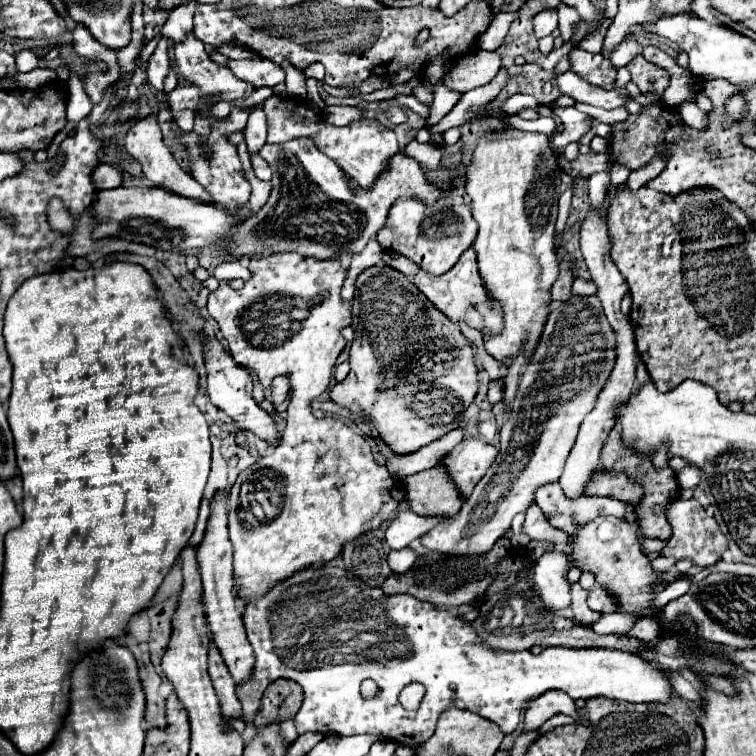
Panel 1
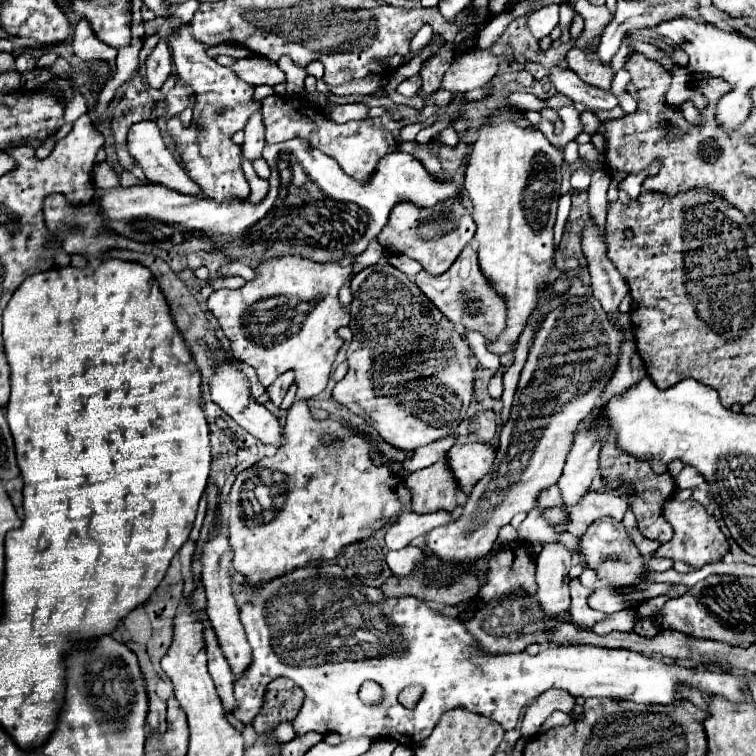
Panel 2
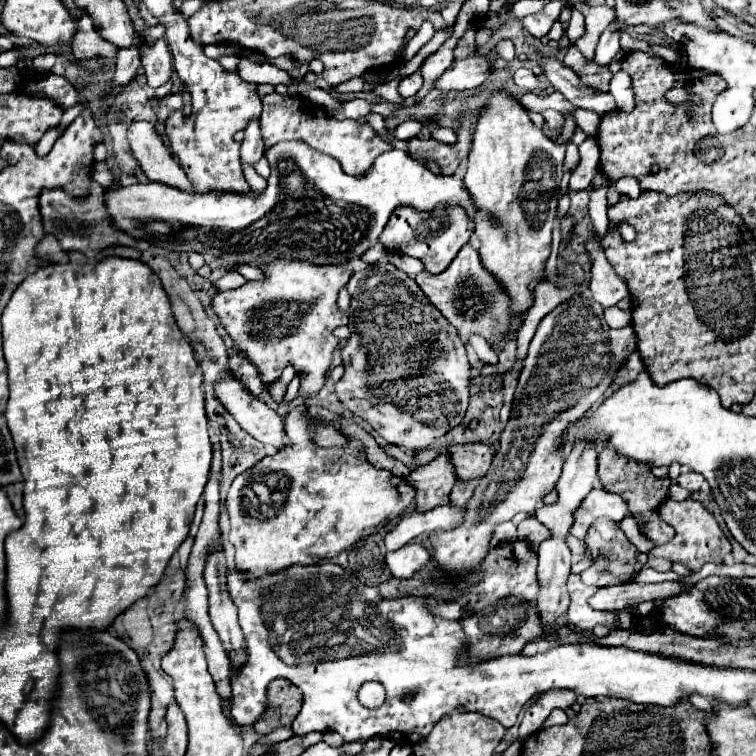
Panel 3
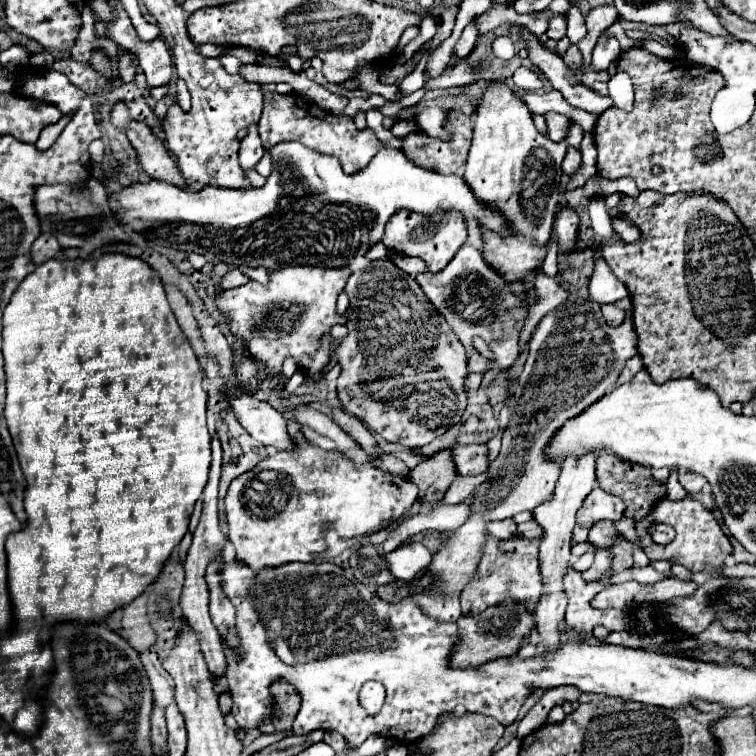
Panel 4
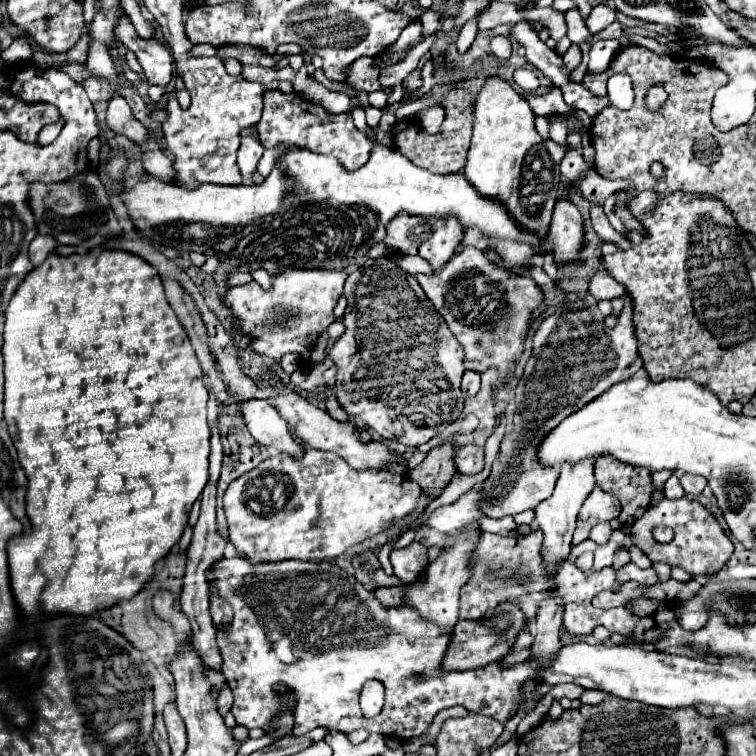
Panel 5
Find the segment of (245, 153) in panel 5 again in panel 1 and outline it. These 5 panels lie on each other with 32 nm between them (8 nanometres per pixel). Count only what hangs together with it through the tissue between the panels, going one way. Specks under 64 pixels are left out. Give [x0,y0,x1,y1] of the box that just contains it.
[244,106,266,156]

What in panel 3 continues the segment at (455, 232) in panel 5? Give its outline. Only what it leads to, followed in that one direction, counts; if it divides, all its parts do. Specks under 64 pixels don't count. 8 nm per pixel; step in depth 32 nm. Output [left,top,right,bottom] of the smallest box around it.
[380,206,472,274]

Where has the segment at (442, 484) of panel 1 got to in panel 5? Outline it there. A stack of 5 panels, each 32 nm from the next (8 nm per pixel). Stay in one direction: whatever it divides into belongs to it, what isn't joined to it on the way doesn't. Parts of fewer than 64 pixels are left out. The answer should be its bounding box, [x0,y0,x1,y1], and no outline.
[410,430,468,498]

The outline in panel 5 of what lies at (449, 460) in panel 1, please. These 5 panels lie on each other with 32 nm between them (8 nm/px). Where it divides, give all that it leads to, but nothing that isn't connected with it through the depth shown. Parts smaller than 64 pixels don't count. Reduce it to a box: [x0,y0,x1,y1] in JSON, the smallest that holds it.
[456,446,484,474]

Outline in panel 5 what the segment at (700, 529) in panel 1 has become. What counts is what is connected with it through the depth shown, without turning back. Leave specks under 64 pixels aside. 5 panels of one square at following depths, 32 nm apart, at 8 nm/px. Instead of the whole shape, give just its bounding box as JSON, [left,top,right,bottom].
[630,498,734,576]

